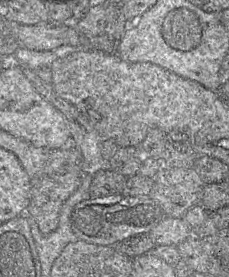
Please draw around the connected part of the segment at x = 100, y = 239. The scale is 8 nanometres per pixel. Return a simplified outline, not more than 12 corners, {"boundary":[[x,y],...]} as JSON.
{"boundary":[[149,196],[92,197],[73,208],[79,240],[115,246],[164,217]]}

